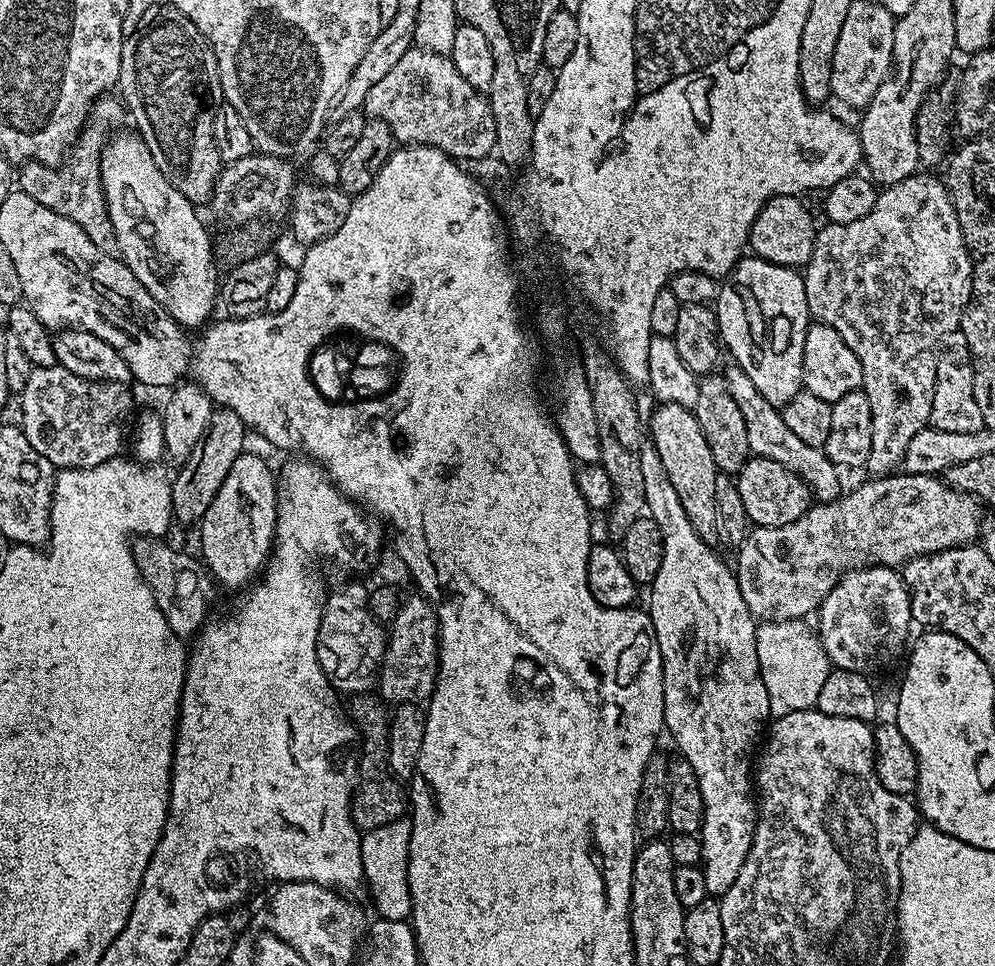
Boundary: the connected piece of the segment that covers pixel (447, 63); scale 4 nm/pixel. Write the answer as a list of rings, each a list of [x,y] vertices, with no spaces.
[[[413,46],[402,58],[373,87],[366,96],[362,109],[365,117],[381,120],[386,122],[386,126],[390,126],[390,134],[393,141],[400,146],[419,146],[422,148],[437,148],[442,150],[453,160],[457,162],[468,162],[464,160],[484,160],[489,155],[490,157],[496,150],[496,131],[494,130],[494,110],[490,110],[490,102],[485,93],[474,90],[474,86],[470,86],[470,82],[462,79],[462,74],[458,74],[458,70],[454,70],[454,62],[448,56],[440,56],[437,52],[431,52],[429,48],[423,46]]]

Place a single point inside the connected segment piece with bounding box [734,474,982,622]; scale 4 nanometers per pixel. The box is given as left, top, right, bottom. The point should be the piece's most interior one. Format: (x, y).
(784, 572)

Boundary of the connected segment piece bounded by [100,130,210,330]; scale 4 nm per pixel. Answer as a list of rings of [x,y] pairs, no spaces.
[[[129,130],[119,136],[113,135],[108,143],[104,145],[104,152],[100,156],[100,177],[102,178],[102,186],[104,187],[104,197],[106,198],[106,206],[110,214],[110,222],[114,226],[114,234],[116,235],[116,252],[119,259],[123,260],[130,271],[134,274],[134,278],[138,278],[138,282],[142,282],[142,286],[146,286],[146,290],[154,299],[161,304],[164,309],[172,315],[177,324],[185,330],[199,329],[208,321],[208,252],[210,256],[210,244],[208,248],[208,232],[204,229],[204,224],[200,221],[197,205],[188,201],[166,178],[166,174],[162,174],[162,170],[158,170],[158,166],[154,166],[154,158],[150,154],[150,150],[146,146],[146,142],[135,131]]]

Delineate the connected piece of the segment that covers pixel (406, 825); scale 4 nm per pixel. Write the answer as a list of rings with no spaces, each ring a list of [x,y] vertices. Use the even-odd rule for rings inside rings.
[[[411,819],[386,822],[386,826],[378,826],[378,830],[363,833],[360,838],[360,853],[362,854],[363,883],[368,884],[372,891],[372,904],[376,907],[376,916],[382,920],[408,920],[412,914],[412,899],[410,898],[410,882],[408,881],[408,859],[410,858]]]

